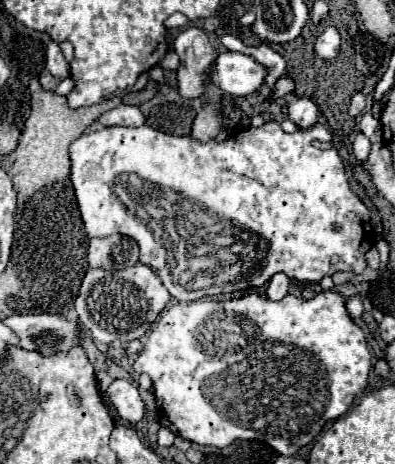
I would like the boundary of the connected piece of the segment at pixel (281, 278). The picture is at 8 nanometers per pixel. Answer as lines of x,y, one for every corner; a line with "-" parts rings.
275,273
275,275
271,277
271,281
269,281
267,297
269,297
271,301
283,299
283,295
287,295
287,291
289,291
289,283
291,283
291,279
289,279
285,273

